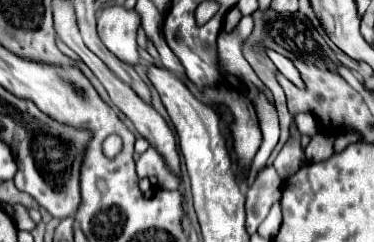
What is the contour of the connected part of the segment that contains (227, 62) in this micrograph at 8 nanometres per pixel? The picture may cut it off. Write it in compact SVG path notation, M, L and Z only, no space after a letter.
M243 17L233 33L227 33L224 30L220 31L217 38L219 67L221 67L223 73L233 73L239 79L245 77L247 81L253 81L267 95L269 101L275 104L273 94L259 81L259 77L253 73L253 69L249 67L249 63L245 61L245 57L241 53L241 45L251 35L251 31L253 31L251 17Z

